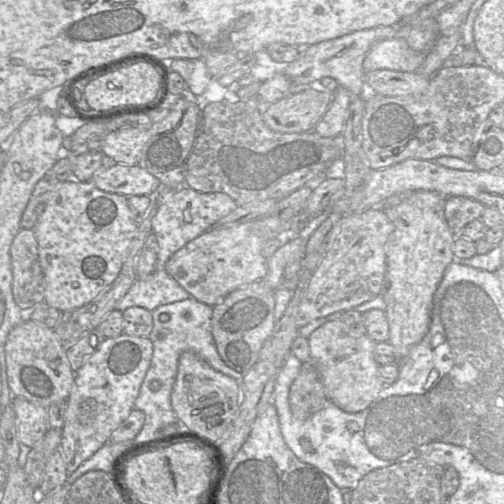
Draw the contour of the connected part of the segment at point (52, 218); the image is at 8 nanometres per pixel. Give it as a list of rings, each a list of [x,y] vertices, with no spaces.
[[[91,181],[58,183],[33,228],[45,281],[44,302],[64,312],[96,299],[117,278],[137,229],[126,196],[102,191]]]

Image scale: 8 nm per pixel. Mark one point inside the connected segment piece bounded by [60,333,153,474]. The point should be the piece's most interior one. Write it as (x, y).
(105, 387)

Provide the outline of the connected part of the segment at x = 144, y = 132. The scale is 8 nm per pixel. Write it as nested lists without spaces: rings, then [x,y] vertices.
[[[120,128],[105,134],[100,151],[118,164],[137,165],[148,140],[148,129]]]

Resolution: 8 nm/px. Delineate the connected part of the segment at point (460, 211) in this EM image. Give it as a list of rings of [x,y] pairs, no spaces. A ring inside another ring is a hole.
[[[448,197],[444,203],[444,215],[449,228],[457,236],[469,222],[481,218],[485,207],[467,197]]]

